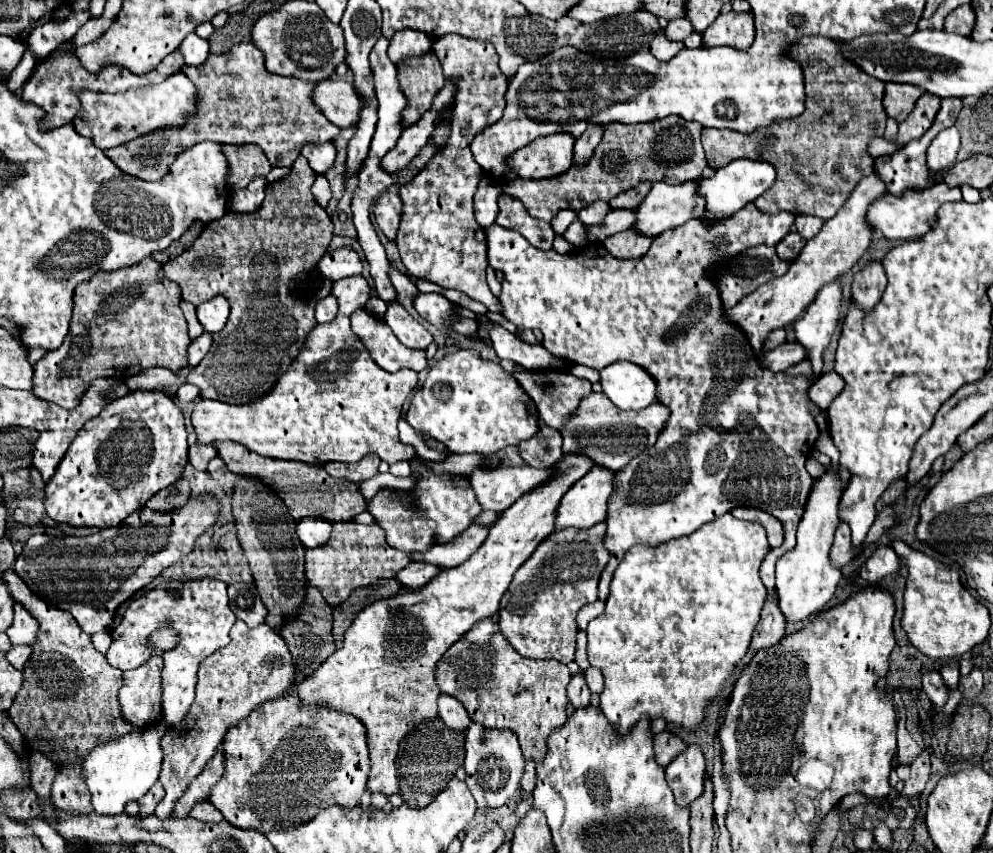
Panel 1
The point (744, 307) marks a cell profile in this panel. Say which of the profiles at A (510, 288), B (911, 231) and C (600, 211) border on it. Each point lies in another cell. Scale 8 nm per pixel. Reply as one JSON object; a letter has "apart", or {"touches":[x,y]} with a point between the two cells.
{"A":{"touches":[741,332]},"B":{"touches":[867,209]},"C":"apart"}

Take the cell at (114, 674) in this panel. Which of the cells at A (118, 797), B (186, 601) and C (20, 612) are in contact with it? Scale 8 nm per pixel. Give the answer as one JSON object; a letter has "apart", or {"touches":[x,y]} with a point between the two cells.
{"A":{"touches":[106,742]},"B":{"touches":[113,666]},"C":{"touches":[33,616]}}

